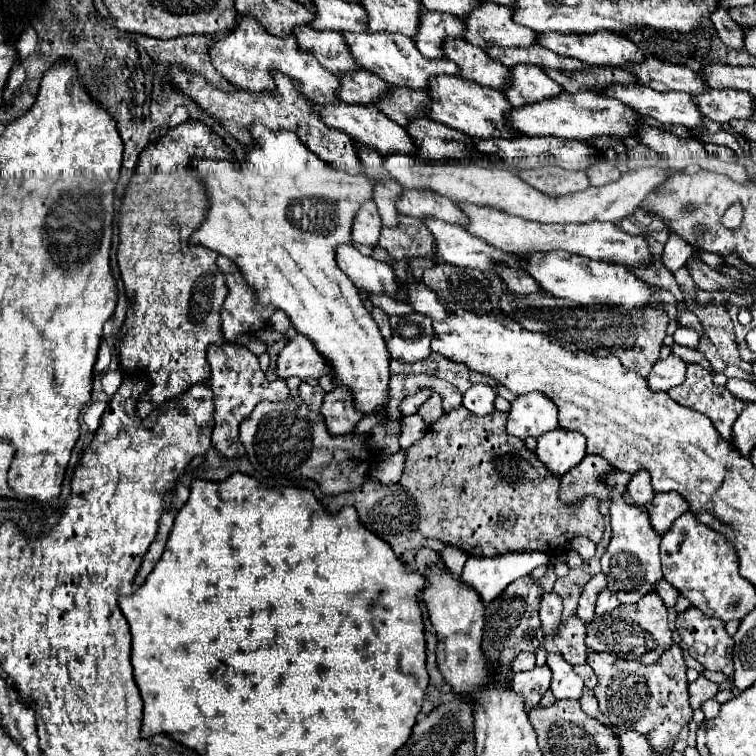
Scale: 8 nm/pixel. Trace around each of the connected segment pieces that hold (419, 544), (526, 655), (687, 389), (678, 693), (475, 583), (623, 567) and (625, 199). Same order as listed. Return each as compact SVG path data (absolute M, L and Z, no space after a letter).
M368 479L360 489L354 489L352 493L342 493L336 495L330 503L328 503L328 511L330 513L338 513L342 507L352 505L358 511L358 521L372 531L374 535L378 535L380 539L384 539L392 551L402 557L402 553L406 553L408 549L422 549L428 547L432 551L436 551L438 555L444 551L444 543L442 541L432 541L422 537L422 533L418 531L418 509L416 509L416 501L412 501L412 495L398 483L394 485L382 485L376 479Z
M530 651L518 653L512 661L512 671L518 673L518 671L528 671L528 669L534 669L534 653Z
M688 365L686 381L676 389L670 389L668 395L676 403L710 417L714 429L724 441L732 441L732 425L746 407L740 405L740 401L732 401L726 387L716 387L712 383L712 373L698 365Z
M672 645L652 665L642 665L640 661L620 659L612 653L600 651L590 651L586 663L594 669L598 677L594 695L606 721L616 725L618 729L632 729L644 735L654 753L662 753L668 745L672 745L680 729L692 721L692 707L688 703L686 663L678 645Z
M522 551L522 553L502 553L496 557L468 557L460 579L472 585L482 601L488 605L496 599L512 581L522 575L532 573L538 565L548 565L548 553Z
M612 469L608 475L602 477L602 481L610 487L610 525L612 525L612 539L600 557L602 561L602 573L608 575L608 587L616 591L620 603L636 603L640 597L652 591L652 585L662 579L660 569L660 535L652 529L648 521L648 513L644 509L638 509L634 505L628 505L624 501L626 487L630 483L632 475Z
M396 153L388 155L384 165L394 179L398 179L404 187L410 189L432 189L452 201L472 201L480 205L490 205L500 211L520 215L528 221L538 223L588 223L588 221L618 221L622 217L630 217L640 201L654 191L668 175L662 167L636 167L626 171L618 181L612 181L602 187L588 187L580 193L564 195L564 197L548 197L528 183L524 183L518 175L506 169L490 169L480 165L462 165L454 161L434 163L417 157Z

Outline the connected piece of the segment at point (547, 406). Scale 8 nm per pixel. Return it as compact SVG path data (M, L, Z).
M528 393L512 403L506 423L508 435L516 439L536 439L542 433L554 429L558 429L558 413L552 401L544 399L542 393Z

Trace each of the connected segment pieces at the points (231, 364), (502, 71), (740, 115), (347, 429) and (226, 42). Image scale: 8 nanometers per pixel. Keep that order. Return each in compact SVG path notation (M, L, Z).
M224 343L222 347L210 345L206 359L212 371L210 389L214 393L214 409L216 409L214 411L216 425L214 425L214 435L212 435L214 449L226 457L242 457L246 449L238 437L240 423L250 417L250 413L254 411L254 405L258 405L260 401L284 401L290 389L286 387L284 379L266 381L258 365L258 357L242 345L234 345L234 343Z
M448 37L442 45L444 57L458 65L458 75L478 85L504 89L508 87L508 67L486 57L484 49L468 45L464 39Z
M706 89L692 99L704 117L718 123L728 123L730 119L746 121L754 115L752 97L738 89Z
M334 389L326 393L320 413L324 415L328 433L332 435L352 433L356 423L362 419L356 409L352 409L352 397L348 397L348 389Z
M240 15L236 19L236 27L228 33L228 37L214 41L208 53L212 55L212 65L222 75L222 79L226 79L230 85L238 89L252 89L252 91L274 89L270 71L280 71L282 75L298 81L300 83L298 89L308 99L320 101L324 105L338 101L336 97L338 77L334 73L328 73L328 69L324 69L310 53L300 53L300 49L296 49L296 41L292 35L290 37L270 35L256 17Z

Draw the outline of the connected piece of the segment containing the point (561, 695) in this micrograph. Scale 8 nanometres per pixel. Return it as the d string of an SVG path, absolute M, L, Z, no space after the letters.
M548 655L548 667L554 673L550 689L556 695L556 699L580 699L584 683L580 681L580 677L576 677L572 667L556 655Z

